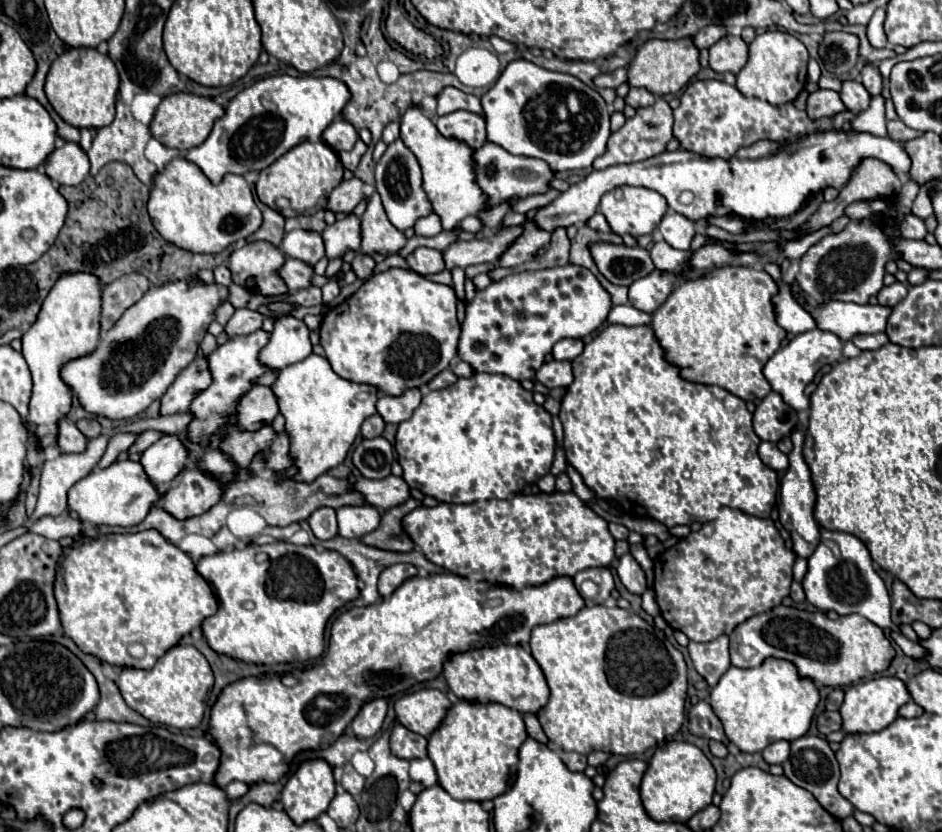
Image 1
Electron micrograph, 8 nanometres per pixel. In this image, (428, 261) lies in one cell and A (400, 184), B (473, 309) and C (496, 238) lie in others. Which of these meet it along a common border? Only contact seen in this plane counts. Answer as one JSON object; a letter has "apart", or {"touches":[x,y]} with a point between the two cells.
{"A":"apart","B":"apart","C":{"touches":[444,260]}}

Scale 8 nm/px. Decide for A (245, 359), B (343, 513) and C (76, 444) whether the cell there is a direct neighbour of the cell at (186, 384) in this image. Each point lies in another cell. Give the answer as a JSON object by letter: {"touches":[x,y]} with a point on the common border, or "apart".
{"A":{"touches":[207,387]},"B":"apart","C":"apart"}

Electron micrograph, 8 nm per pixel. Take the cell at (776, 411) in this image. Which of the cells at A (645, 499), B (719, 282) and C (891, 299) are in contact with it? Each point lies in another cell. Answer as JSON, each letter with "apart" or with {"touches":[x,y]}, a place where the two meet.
{"A":{"touches":[753,428]},"B":{"touches":[765,397]},"C":"apart"}

